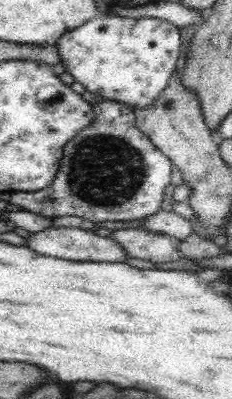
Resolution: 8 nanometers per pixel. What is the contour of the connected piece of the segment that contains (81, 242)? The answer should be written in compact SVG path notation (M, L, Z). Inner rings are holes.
M51 227L37 233L30 232L25 239L25 246L42 256L52 256L62 260L92 261L101 263L120 263L127 256L127 251L116 240L110 237L100 237L90 230L77 227Z

